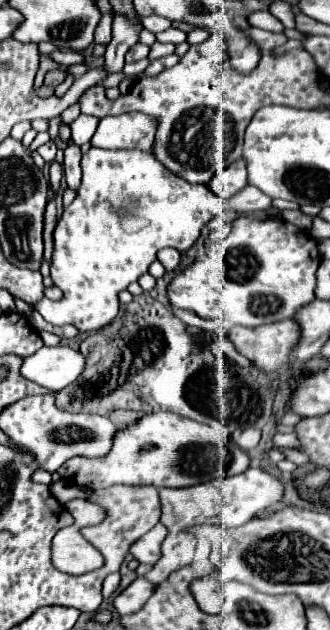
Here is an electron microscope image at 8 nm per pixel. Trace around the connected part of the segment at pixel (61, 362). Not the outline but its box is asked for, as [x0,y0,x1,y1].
[20,346,84,392]

